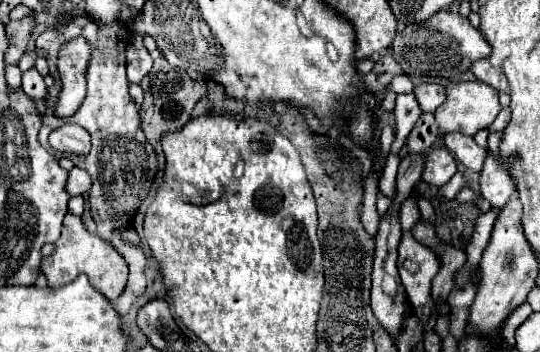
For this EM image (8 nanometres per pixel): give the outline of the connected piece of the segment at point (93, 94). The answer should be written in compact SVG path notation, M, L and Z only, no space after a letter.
M77 16L65 26L55 26L51 30L45 30L37 38L37 48L47 50L47 64L53 80L59 78L55 66L59 48L67 40L77 36L87 38L93 50L87 68L87 98L83 106L77 110L77 114L73 114L71 118L57 118L53 114L53 104L55 104L53 86L47 88L45 112L41 114L43 126L39 130L39 142L51 154L59 156L59 150L53 150L47 142L49 134L55 128L63 126L65 122L75 122L81 124L91 134L91 152L85 156L69 154L69 158L73 160L75 166L87 170L89 176L93 178L93 186L89 190L89 206L97 228L103 228L103 232L109 230L111 236L121 236L121 230L133 222L139 204L143 202L143 194L157 174L157 154L141 130L139 110L129 96L129 80L125 74L125 48L129 40L127 26L123 22L115 22L111 26L97 26L89 16Z

